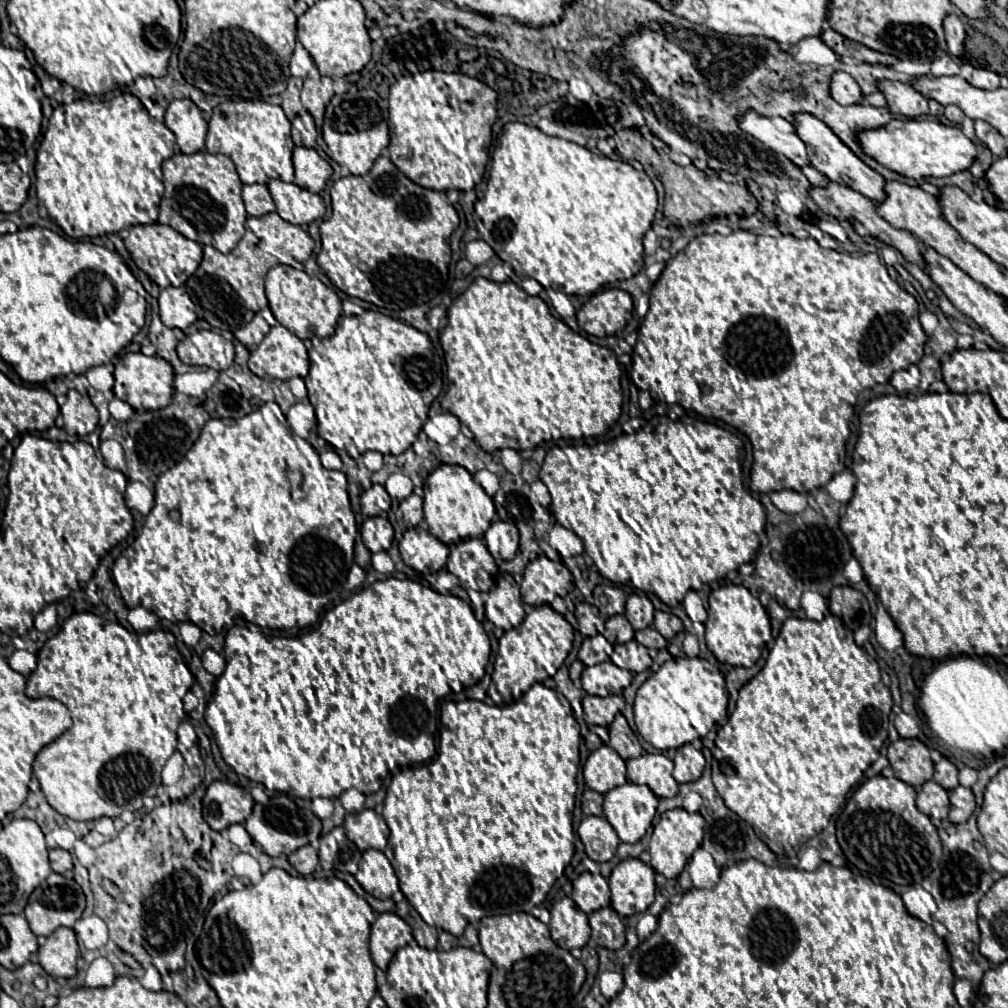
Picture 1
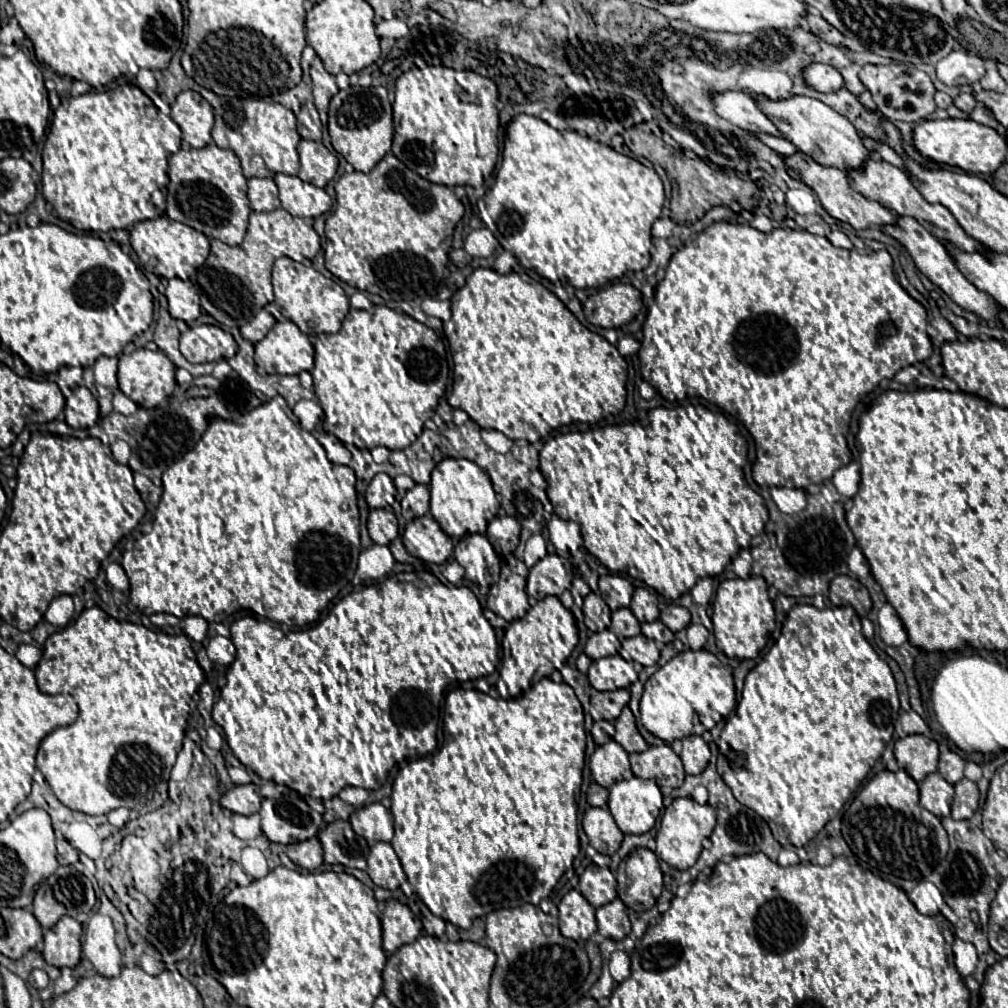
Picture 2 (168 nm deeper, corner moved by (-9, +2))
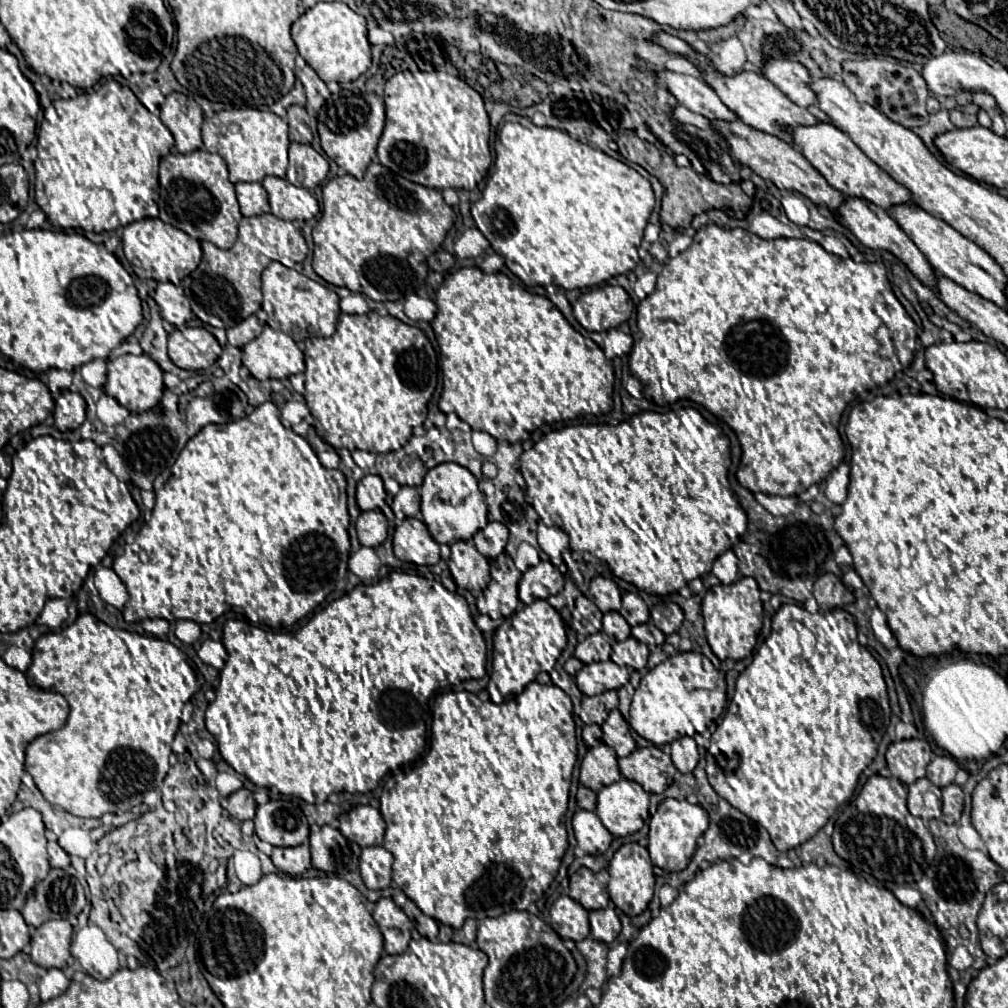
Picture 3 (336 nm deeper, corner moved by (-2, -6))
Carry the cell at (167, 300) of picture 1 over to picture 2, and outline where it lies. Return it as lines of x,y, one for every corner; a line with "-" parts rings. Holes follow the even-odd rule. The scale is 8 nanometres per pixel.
170,279
166,287
166,299
168,299
168,311
174,319
190,323
200,317
198,291
190,281

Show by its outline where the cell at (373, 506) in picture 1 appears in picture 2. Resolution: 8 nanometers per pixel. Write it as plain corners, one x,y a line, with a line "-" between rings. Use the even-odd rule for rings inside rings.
385,473
377,474
368,485
365,500
370,509
385,508
395,502
396,487

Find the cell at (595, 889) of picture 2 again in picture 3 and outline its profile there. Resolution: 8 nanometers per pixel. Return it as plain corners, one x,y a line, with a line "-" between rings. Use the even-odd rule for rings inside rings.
581,867
571,875
569,879
569,897
579,901
587,911
593,909
603,909
610,902
609,893
607,893
607,870
594,873
587,867

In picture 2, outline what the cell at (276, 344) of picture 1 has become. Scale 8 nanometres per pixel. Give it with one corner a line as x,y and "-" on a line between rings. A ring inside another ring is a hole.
292,321
276,323
254,347
254,361
266,373
298,375
302,371
312,371
314,367
314,347
308,335
304,335

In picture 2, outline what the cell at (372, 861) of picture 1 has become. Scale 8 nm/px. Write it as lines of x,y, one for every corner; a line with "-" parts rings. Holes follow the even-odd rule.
376,843
370,849
366,873
370,875
374,885
390,891
398,889
406,881
406,873
390,843

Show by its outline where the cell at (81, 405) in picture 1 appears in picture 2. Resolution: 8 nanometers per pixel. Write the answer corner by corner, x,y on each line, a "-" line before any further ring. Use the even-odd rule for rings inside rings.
76,387
66,399
66,423
72,429
90,429
100,419
100,405
86,387

